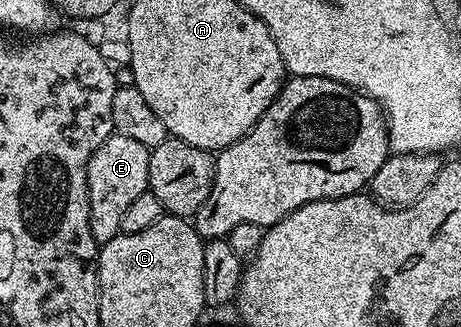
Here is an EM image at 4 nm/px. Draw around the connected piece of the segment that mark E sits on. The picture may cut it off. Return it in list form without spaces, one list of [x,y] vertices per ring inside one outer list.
[[[116,132],[110,134],[108,140],[99,144],[99,148],[91,156],[87,164],[87,196],[89,197],[89,219],[91,220],[91,232],[98,244],[110,242],[116,234],[121,233],[123,224],[123,212],[135,201],[135,196],[143,196],[143,192],[149,188],[149,151],[150,147],[130,140],[127,136]]]

